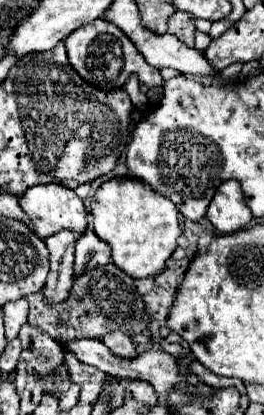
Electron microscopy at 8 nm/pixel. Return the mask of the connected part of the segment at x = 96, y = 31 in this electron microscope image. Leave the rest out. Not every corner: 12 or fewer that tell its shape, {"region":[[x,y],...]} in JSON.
{"region":[[106,19],[66,37],[80,77],[100,89],[130,75],[162,85],[136,45]]}

